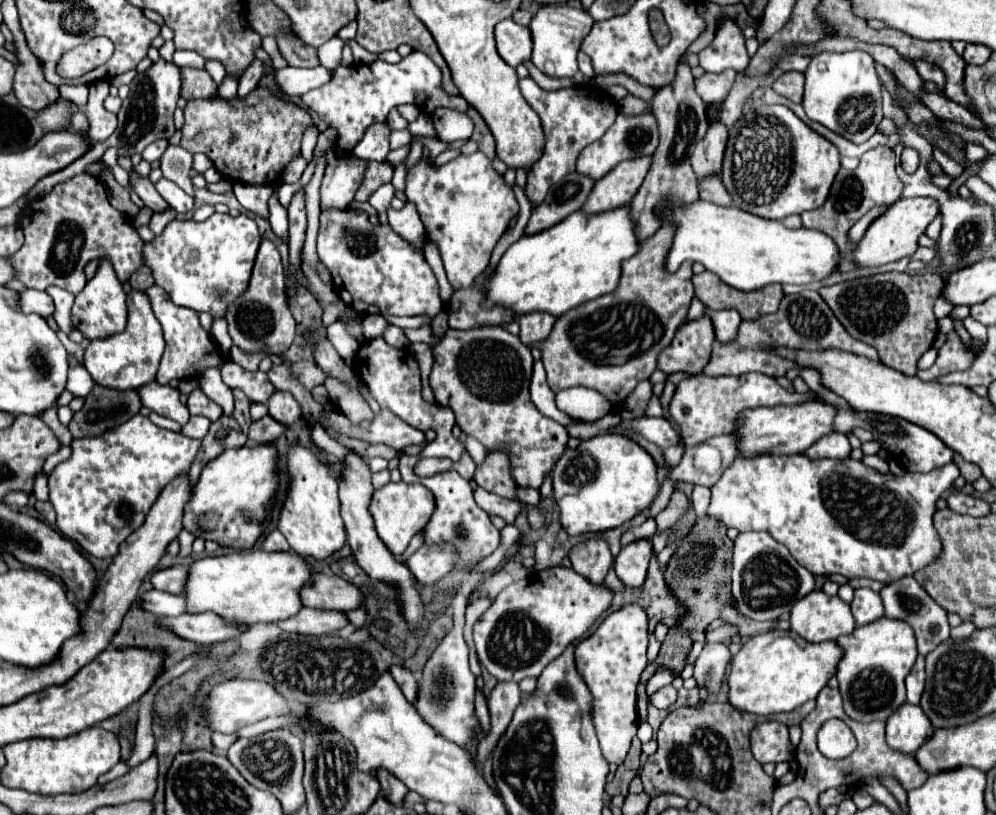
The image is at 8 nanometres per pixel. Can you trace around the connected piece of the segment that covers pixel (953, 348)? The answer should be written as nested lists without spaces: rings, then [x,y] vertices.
[[[948,335],[948,341],[940,349],[936,363],[926,371],[918,371],[916,375],[924,381],[932,381],[932,379],[936,379],[938,375],[944,375],[944,373],[968,369],[974,359],[976,357],[972,357],[972,353],[964,353],[964,347],[960,347],[958,335]]]

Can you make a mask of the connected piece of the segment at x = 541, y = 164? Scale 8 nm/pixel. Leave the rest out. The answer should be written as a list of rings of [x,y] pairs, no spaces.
[[[526,77],[520,81],[520,91],[524,99],[528,101],[528,105],[540,115],[544,135],[546,135],[542,159],[530,169],[528,183],[526,183],[528,199],[540,203],[544,201],[550,185],[558,183],[560,179],[564,179],[568,173],[576,169],[578,153],[586,145],[598,141],[606,133],[606,129],[614,123],[618,115],[618,105],[610,97],[610,93],[600,87],[594,87],[594,89],[570,87],[570,89],[558,89],[558,91],[544,91],[536,85],[532,77]]]

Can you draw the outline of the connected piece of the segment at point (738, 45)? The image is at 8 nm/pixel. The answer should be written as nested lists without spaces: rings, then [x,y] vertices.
[[[732,17],[718,21],[712,43],[698,53],[698,59],[700,67],[712,73],[720,73],[724,69],[744,71],[748,67],[750,57],[744,47],[744,35]]]

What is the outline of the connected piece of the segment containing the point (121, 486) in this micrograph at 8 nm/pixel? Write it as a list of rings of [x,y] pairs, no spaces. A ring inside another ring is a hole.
[[[136,415],[124,425],[110,429],[102,437],[92,439],[74,439],[72,441],[72,457],[60,463],[52,477],[48,479],[50,487],[50,501],[56,511],[56,525],[64,537],[78,543],[88,555],[92,557],[114,557],[118,547],[126,537],[136,531],[142,523],[146,513],[150,511],[152,503],[158,499],[160,491],[178,475],[186,473],[196,457],[196,449],[200,449],[198,439],[188,439],[180,433],[172,433],[160,429],[148,421],[148,417]]]

